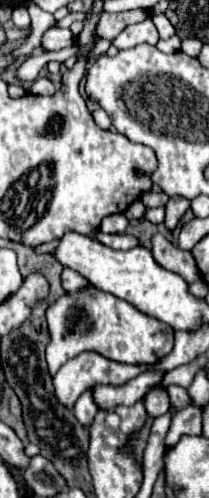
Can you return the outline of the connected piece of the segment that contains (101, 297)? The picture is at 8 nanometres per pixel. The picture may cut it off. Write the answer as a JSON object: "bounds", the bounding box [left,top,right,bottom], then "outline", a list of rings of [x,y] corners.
{"bounds":[45,285,173,375],"outline":[[[87,285],[77,293],[61,295],[53,305],[47,307],[45,317],[49,333],[47,365],[51,375],[55,375],[59,367],[77,357],[81,351],[97,351],[99,355],[119,363],[141,365],[155,363],[173,349],[173,329],[169,325],[137,311],[127,301],[117,299],[95,285]]]}

